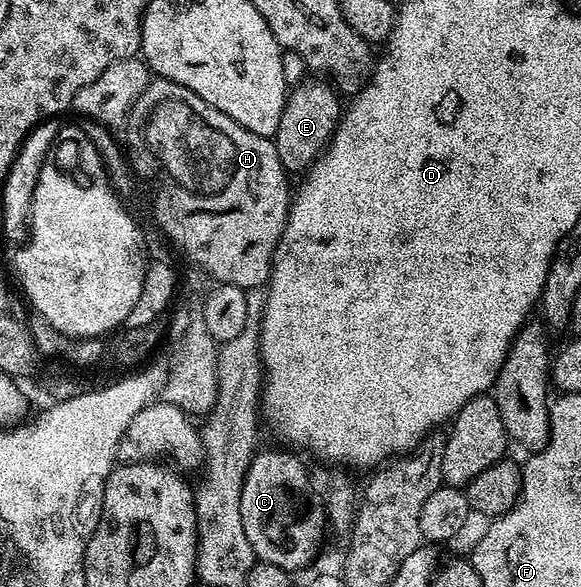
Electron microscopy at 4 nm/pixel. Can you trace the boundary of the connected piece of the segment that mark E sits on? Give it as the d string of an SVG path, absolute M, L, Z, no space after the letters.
M323 79L304 80L288 92L287 102L281 111L281 123L277 123L273 138L277 155L288 174L299 175L310 169L312 163L331 144L341 116L338 96L340 97L340 94Z

